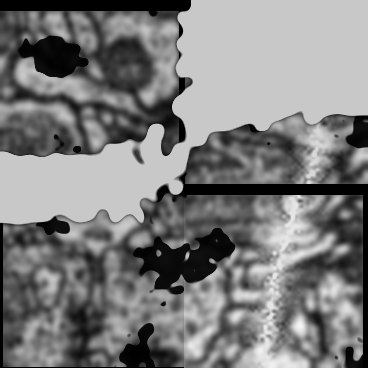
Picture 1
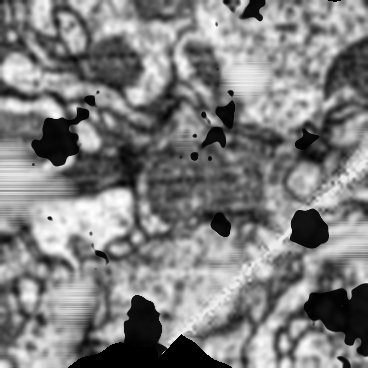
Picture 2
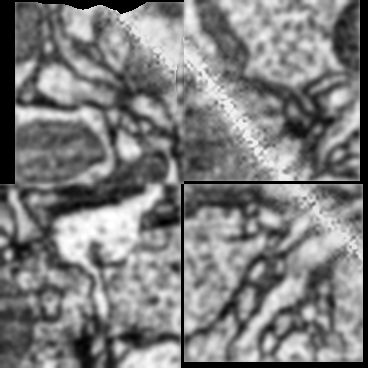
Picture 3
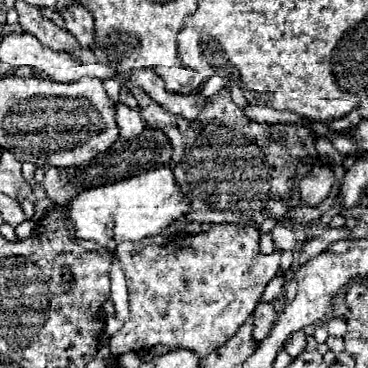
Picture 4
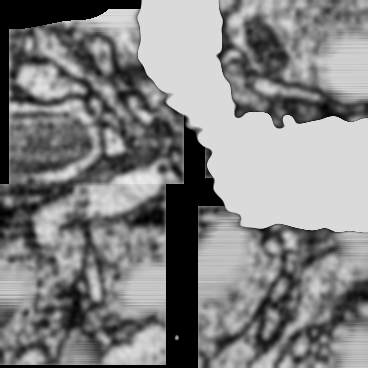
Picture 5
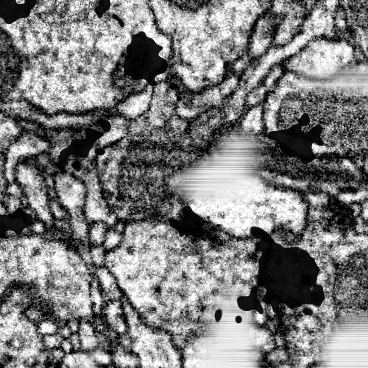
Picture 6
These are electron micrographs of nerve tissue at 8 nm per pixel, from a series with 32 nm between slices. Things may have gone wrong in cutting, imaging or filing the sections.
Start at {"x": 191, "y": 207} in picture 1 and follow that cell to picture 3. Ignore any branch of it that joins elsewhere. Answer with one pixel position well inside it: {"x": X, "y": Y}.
{"x": 213, "y": 150}

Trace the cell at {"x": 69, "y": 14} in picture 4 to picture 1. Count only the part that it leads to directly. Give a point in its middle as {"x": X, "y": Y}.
{"x": 87, "y": 39}

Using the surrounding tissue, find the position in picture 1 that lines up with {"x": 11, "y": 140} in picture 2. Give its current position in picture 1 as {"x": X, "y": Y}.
{"x": 25, "y": 143}

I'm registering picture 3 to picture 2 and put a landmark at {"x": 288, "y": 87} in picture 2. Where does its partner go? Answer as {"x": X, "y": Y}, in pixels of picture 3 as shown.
{"x": 295, "y": 40}

